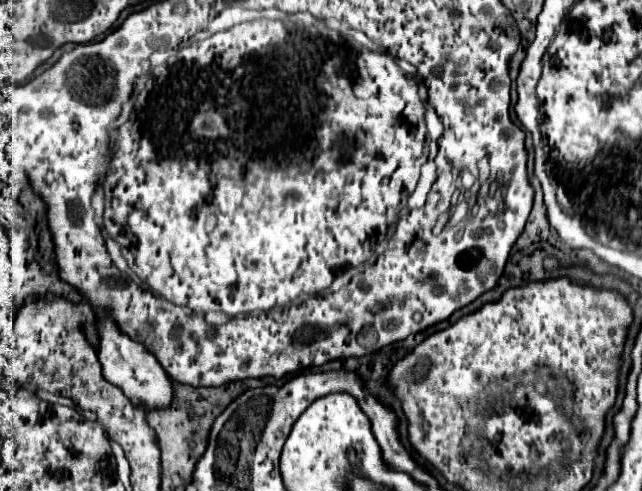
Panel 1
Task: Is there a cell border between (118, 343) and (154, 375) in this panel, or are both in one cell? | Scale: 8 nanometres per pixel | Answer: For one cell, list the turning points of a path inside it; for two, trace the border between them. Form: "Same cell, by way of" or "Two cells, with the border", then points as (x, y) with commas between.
Same cell, by way of (123, 345)

